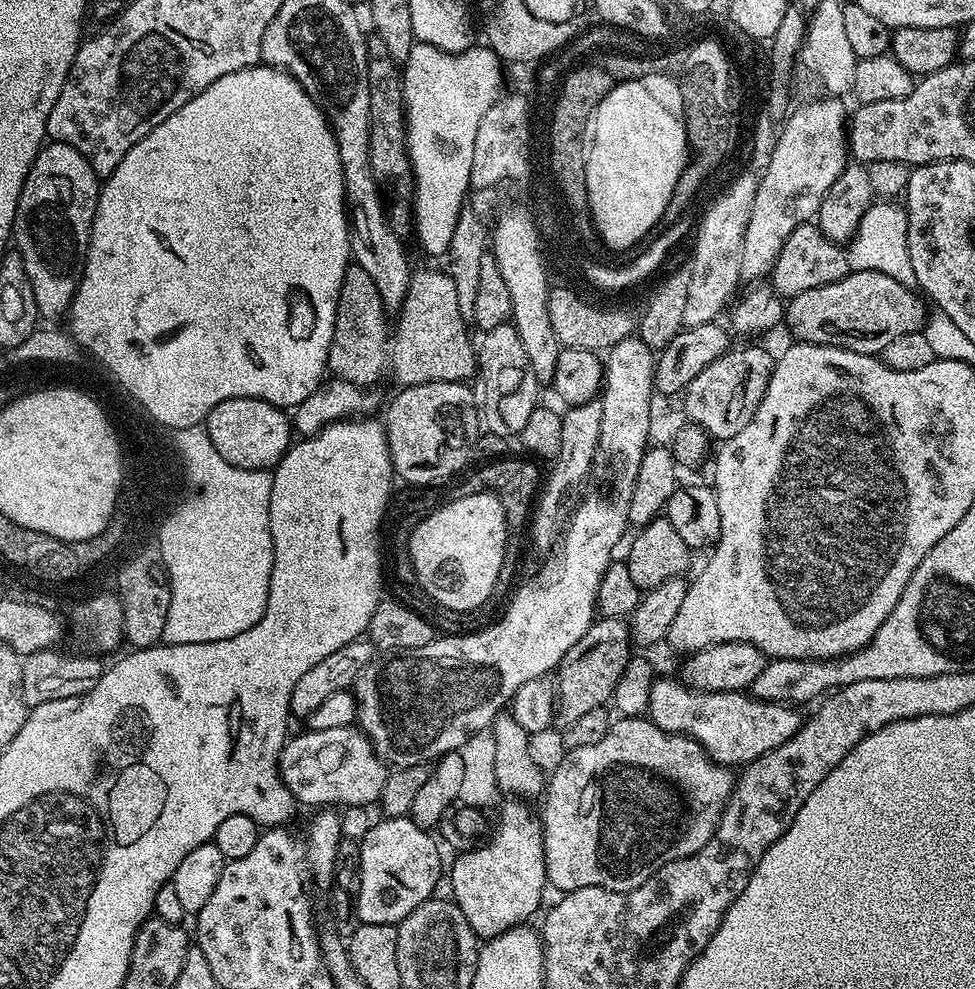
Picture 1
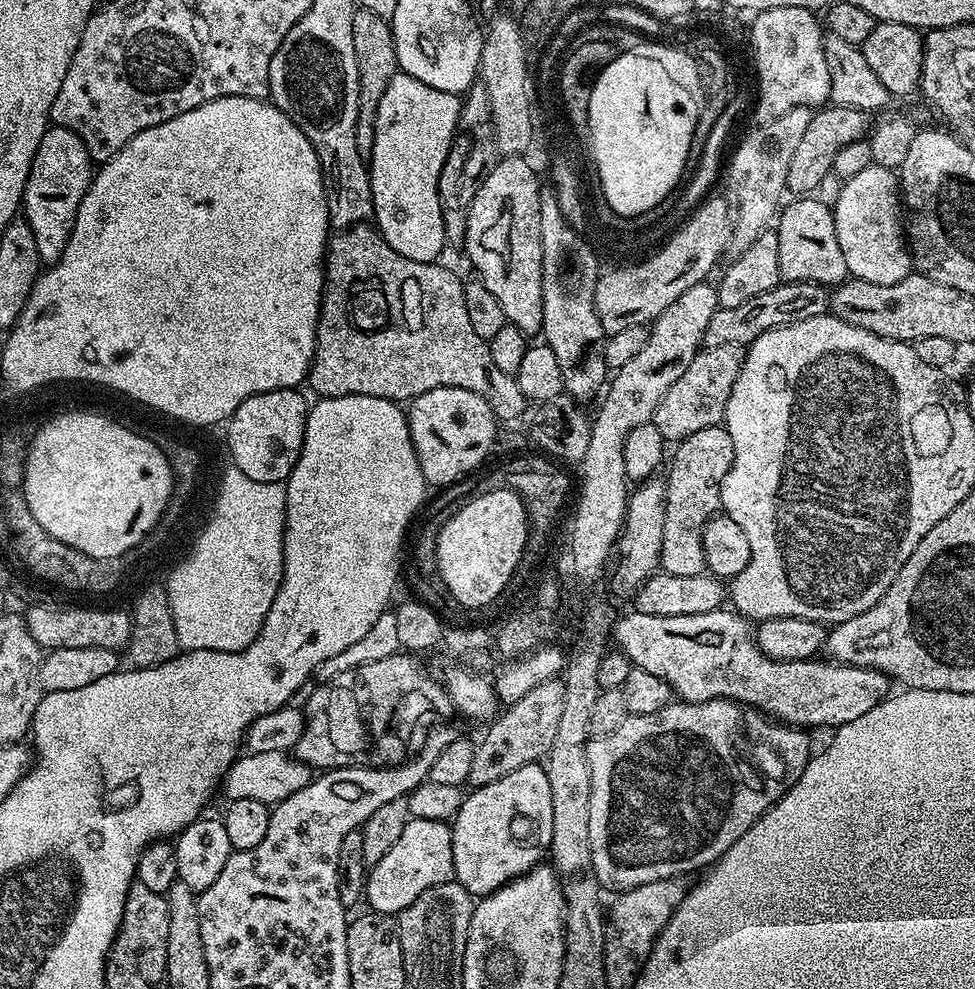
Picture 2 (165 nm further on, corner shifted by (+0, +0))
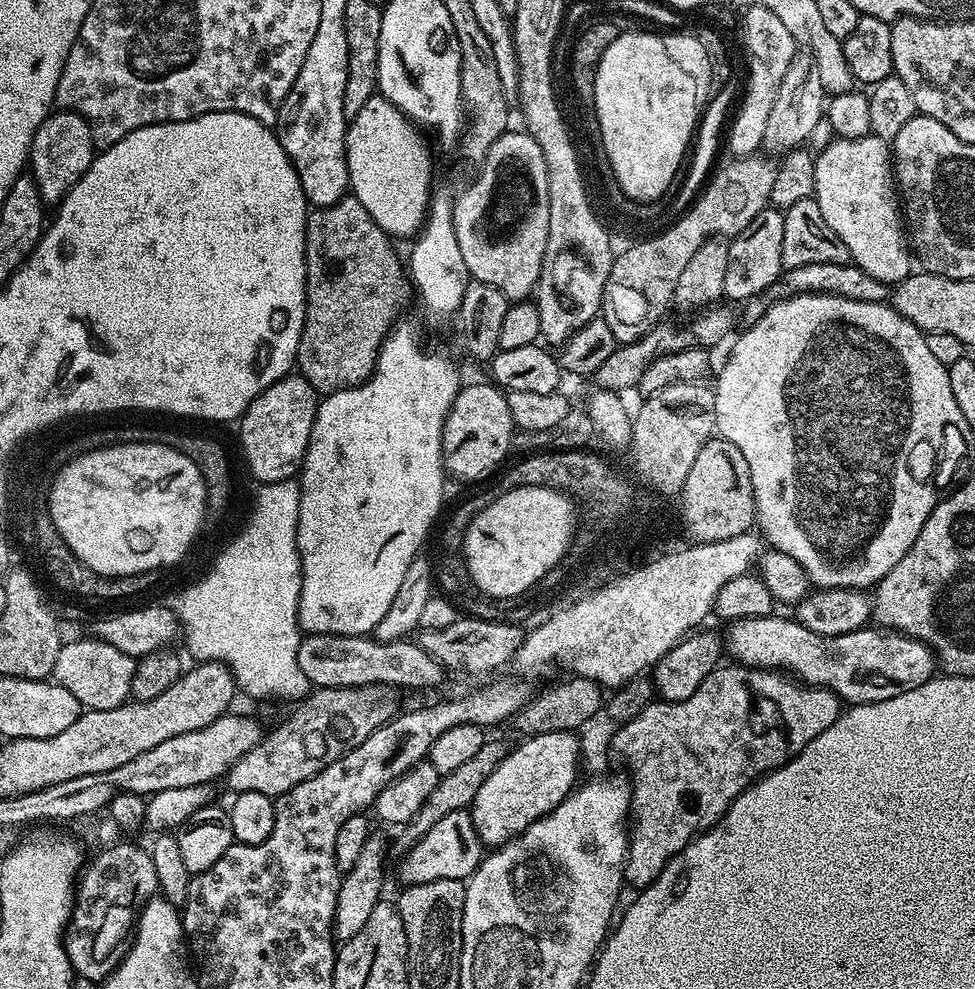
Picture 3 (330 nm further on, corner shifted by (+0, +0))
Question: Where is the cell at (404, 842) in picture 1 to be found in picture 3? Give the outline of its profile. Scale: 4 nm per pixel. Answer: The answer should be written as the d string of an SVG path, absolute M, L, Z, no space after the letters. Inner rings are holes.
M465 810L454 814L446 814L446 818L442 818L442 822L434 822L434 826L430 826L430 830L426 830L424 837L407 849L403 856L404 861L400 864L401 885L421 884L422 882L434 882L435 880L467 881L468 877L476 873L476 868L482 859L482 845L474 830L471 811Z

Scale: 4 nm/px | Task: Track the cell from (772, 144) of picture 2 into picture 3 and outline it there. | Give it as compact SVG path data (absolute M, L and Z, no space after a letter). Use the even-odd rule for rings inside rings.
M806 52L797 53L779 84L778 94L767 115L761 147L777 156L801 147L823 121L826 112L826 93L819 79L818 66Z

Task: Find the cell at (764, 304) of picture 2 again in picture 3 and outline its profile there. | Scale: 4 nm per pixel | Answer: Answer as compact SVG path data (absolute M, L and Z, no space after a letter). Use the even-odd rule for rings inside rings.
M810 262L810 266L794 266L787 269L768 287L766 295L753 296L751 300L743 301L745 325L758 322L762 314L770 307L770 301L788 300L791 296L805 296L808 292L827 292L830 296L838 298L850 298L851 300L861 300L862 302L874 302L875 304L885 303L890 296L889 285L872 278L866 274L865 270L859 268L853 262L846 264L835 264L834 262Z

